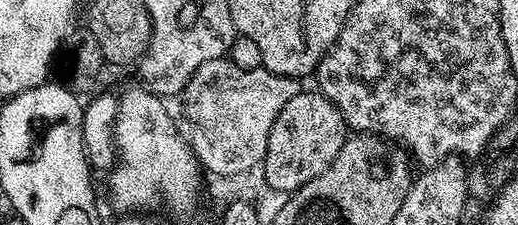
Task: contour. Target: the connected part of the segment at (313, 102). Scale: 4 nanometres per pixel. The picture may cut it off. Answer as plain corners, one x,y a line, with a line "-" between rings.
300,92
281,108
273,128
269,132
267,151
261,163
263,178
275,190
294,192
300,190
309,180
321,176
329,164
341,152
349,137
347,121
341,112
323,94

